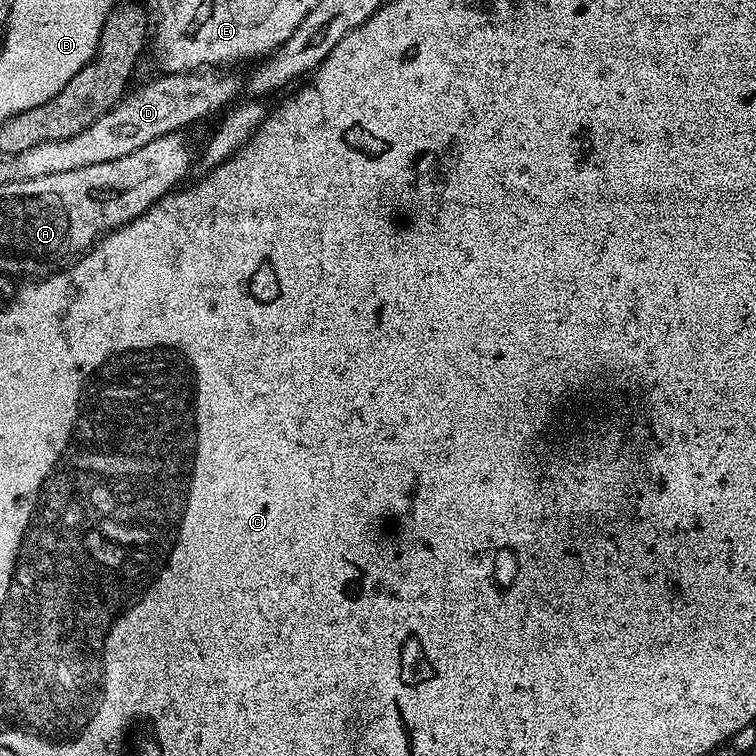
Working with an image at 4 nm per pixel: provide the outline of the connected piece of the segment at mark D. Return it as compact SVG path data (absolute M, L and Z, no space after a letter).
M197 70L195 72L170 72L160 74L157 80L144 84L141 88L133 87L108 112L103 112L96 120L90 122L84 130L79 130L70 138L60 141L38 141L18 156L20 168L25 177L45 176L46 174L62 174L62 170L77 170L82 166L94 166L98 162L110 162L114 158L122 158L139 147L146 146L162 135L187 129L187 124L200 120L210 112L216 112L230 100L242 92L242 80L232 70Z

